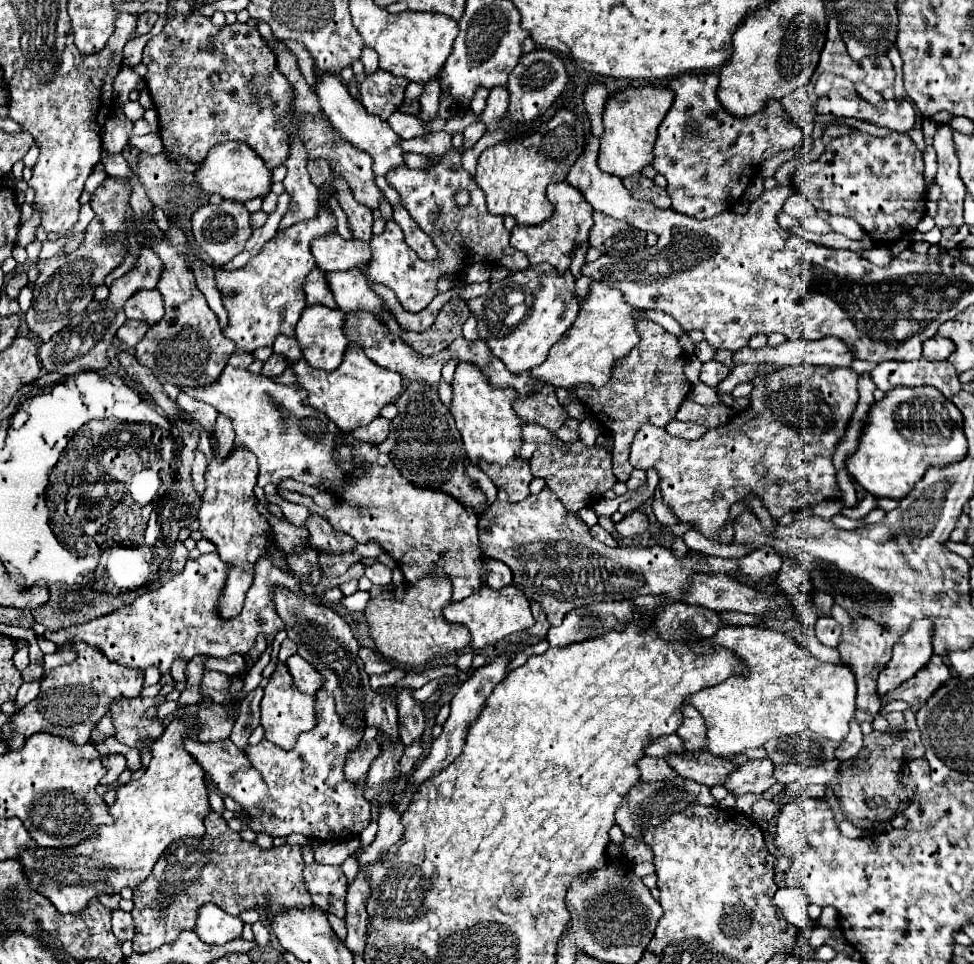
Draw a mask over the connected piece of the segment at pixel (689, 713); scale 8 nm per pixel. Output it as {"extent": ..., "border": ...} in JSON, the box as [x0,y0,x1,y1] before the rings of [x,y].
{"extent":[677,705,705,751],"border":[[[683,705],[683,723],[677,729],[677,735],[683,739],[685,751],[705,749],[705,721],[693,705]]]}

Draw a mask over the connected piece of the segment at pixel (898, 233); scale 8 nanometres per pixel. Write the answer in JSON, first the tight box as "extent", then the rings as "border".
{"extent":[791,129,927,239],"border":[[[853,129],[851,133],[847,135],[841,135],[841,137],[835,137],[831,139],[827,145],[825,145],[825,153],[813,161],[813,163],[803,163],[801,167],[797,167],[793,179],[791,179],[791,185],[795,187],[795,191],[803,193],[805,199],[809,199],[813,203],[813,207],[817,211],[827,211],[829,215],[845,215],[845,217],[851,217],[855,219],[873,239],[899,239],[899,237],[909,237],[913,231],[915,231],[915,225],[925,217],[927,213],[927,185],[923,181],[923,153],[915,147],[915,143],[911,141],[911,137],[907,133],[891,133],[887,137],[873,137],[873,135],[867,135],[867,133],[861,133],[857,129]]]}

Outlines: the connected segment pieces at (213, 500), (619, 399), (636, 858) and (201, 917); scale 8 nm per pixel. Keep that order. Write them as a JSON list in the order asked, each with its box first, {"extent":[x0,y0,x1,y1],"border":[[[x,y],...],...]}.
[{"extent":[197,449,269,619],"border":[[[233,449],[223,463],[217,463],[217,459],[213,459],[205,475],[207,485],[201,495],[201,509],[197,513],[199,531],[203,539],[211,541],[217,547],[221,559],[231,565],[217,609],[219,617],[223,619],[231,619],[241,613],[245,593],[253,581],[253,567],[257,559],[265,555],[265,549],[269,545],[267,519],[255,509],[257,497],[253,493],[253,487],[257,483],[257,471],[257,457],[253,457],[249,449]]]},{"extent":[573,319,691,481],"border":[[[645,319],[637,323],[637,335],[641,337],[641,341],[631,349],[625,361],[617,363],[617,369],[613,369],[613,377],[609,379],[607,385],[603,385],[601,389],[591,389],[591,387],[573,389],[577,401],[585,403],[587,409],[601,419],[603,427],[613,437],[615,443],[613,473],[617,481],[627,481],[633,471],[629,463],[629,445],[637,429],[641,429],[641,425],[645,423],[665,427],[669,421],[675,419],[679,405],[687,399],[691,391],[691,385],[683,373],[685,353],[679,345],[679,339],[667,333],[661,325]]]},{"extent":[623,837,653,863],"border":[[[627,837],[623,841],[623,855],[631,861],[631,863],[645,863],[645,861],[653,861],[653,853],[649,847],[643,845],[643,841],[637,841],[637,839],[631,839]]]},{"extent":[195,903,243,945],"border":[[[213,903],[201,905],[197,911],[197,925],[195,933],[201,937],[201,941],[211,945],[223,945],[235,937],[241,935],[243,921],[239,917],[233,917],[219,909]]]}]

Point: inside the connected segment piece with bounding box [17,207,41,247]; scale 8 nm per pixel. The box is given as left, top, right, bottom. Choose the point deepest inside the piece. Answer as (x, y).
(26, 235)

